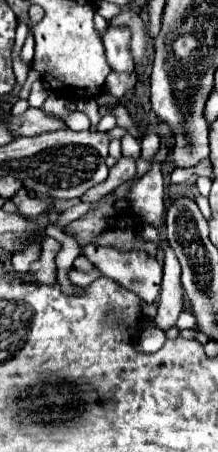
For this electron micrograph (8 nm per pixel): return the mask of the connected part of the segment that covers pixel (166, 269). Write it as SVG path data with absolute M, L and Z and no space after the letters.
M161 239L161 247L163 247L163 253L165 253L165 259L163 259L163 285L161 285L161 295L159 295L159 311L157 311L157 317L155 317L155 323L159 329L169 329L175 325L181 309L183 309L183 287L181 287L181 267L179 267L179 261L173 253L173 249L169 245L163 243Z

